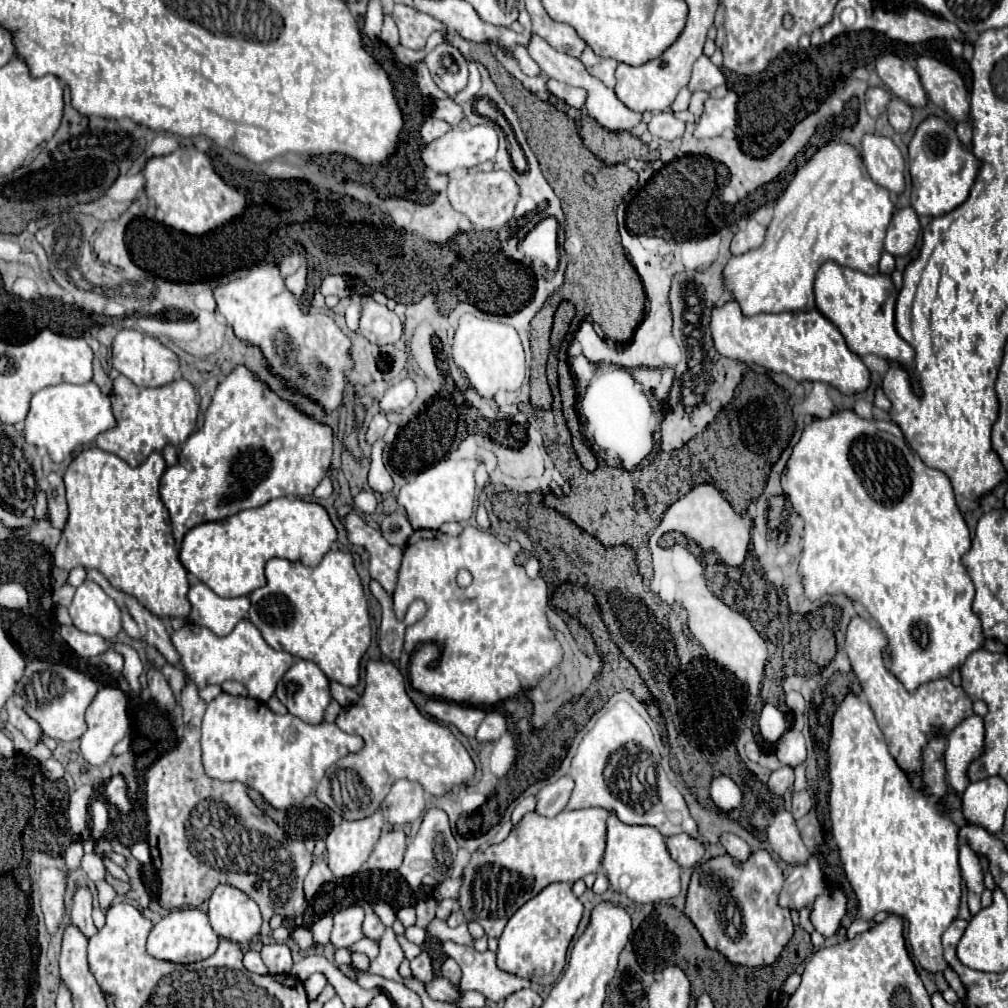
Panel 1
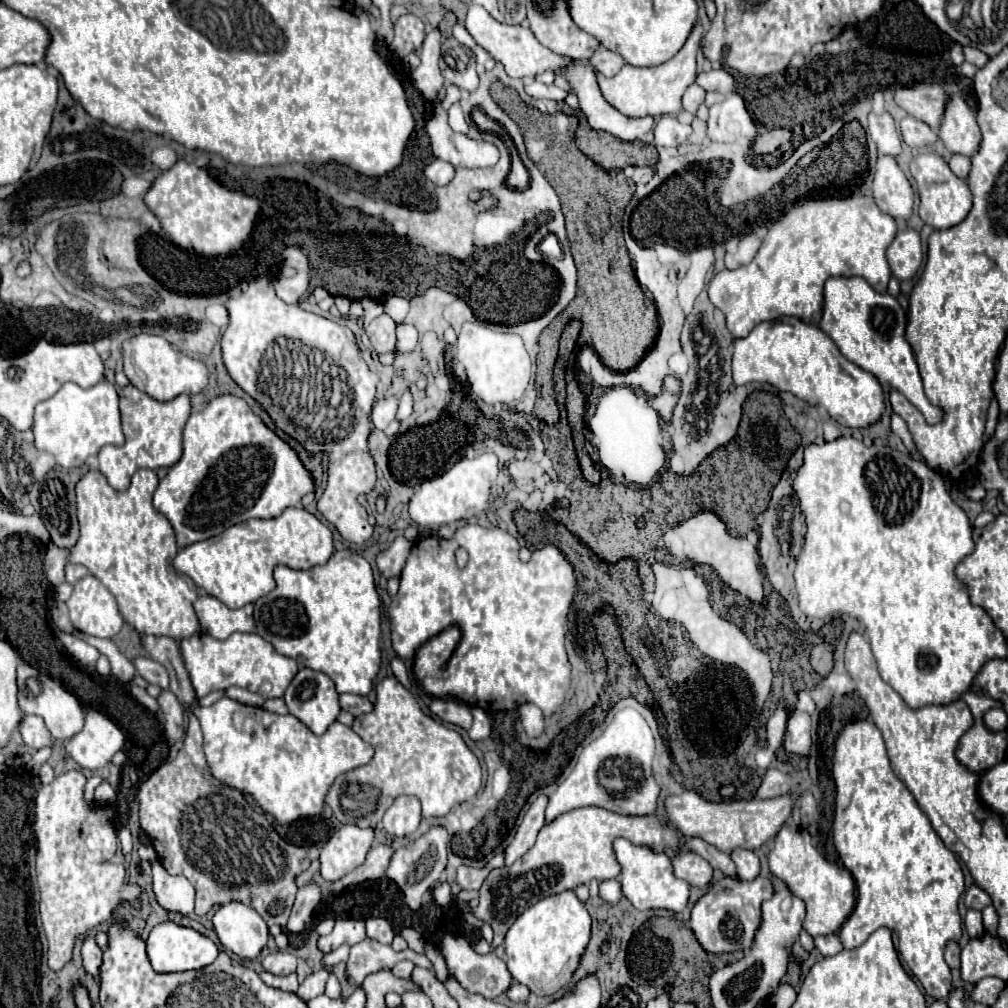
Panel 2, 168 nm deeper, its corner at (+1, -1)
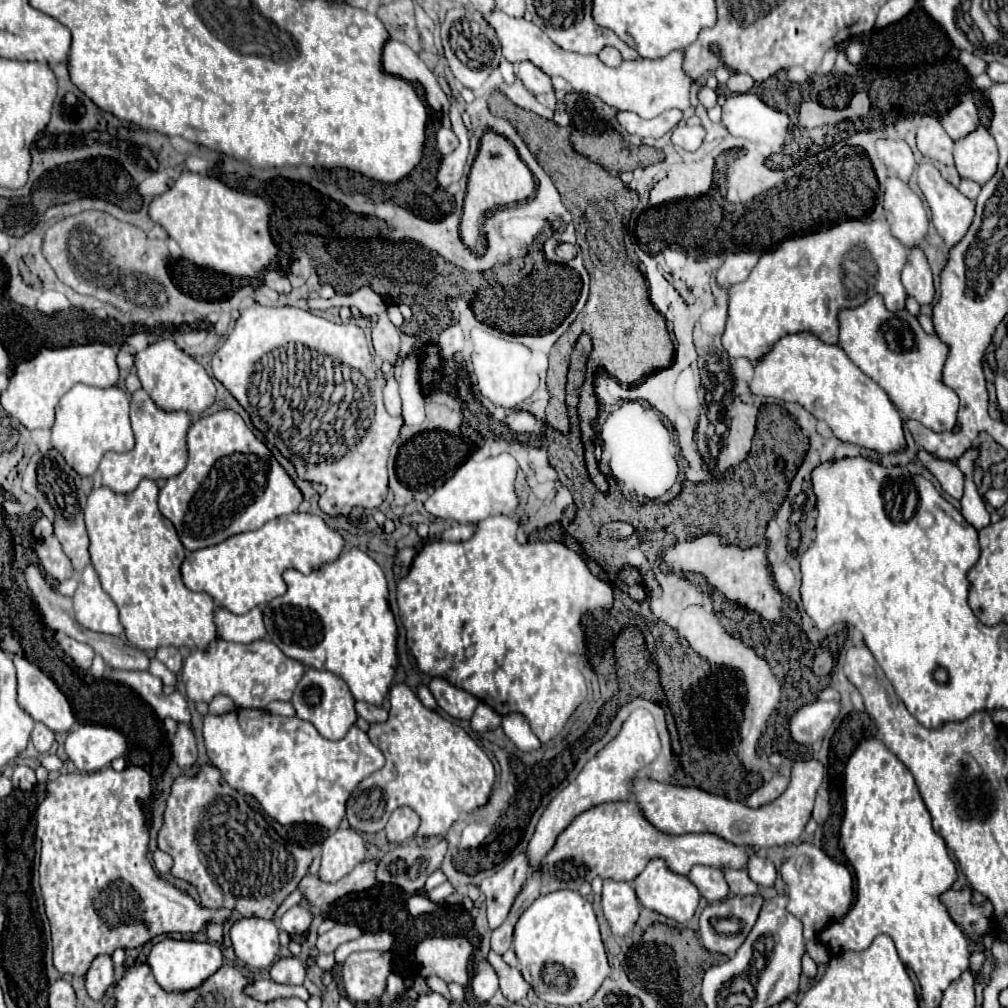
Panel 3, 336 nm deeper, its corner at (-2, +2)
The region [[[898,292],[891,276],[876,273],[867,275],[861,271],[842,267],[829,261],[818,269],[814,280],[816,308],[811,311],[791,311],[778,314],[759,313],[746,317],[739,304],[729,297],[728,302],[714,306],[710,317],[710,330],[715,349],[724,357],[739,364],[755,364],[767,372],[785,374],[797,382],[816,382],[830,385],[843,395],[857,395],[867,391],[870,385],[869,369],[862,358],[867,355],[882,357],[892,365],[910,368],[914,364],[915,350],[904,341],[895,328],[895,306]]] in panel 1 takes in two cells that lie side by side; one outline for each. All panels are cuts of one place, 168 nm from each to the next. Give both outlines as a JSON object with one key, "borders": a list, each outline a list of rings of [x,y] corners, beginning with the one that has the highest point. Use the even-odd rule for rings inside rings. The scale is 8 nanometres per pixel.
{"borders":[[[[829,261],[818,269],[814,280],[816,308],[837,329],[849,350],[858,357],[876,355],[892,365],[910,368],[914,364],[915,350],[904,341],[895,328],[895,306],[898,292],[891,276],[876,273],[867,275],[861,271],[842,267]]],[[[729,297],[728,302],[723,307],[715,305],[710,317],[712,341],[724,357],[739,364],[761,365],[767,372],[785,374],[797,382],[827,384],[846,396],[867,391],[869,369],[861,357],[849,350],[839,329],[817,308],[746,317],[734,299]]]]}

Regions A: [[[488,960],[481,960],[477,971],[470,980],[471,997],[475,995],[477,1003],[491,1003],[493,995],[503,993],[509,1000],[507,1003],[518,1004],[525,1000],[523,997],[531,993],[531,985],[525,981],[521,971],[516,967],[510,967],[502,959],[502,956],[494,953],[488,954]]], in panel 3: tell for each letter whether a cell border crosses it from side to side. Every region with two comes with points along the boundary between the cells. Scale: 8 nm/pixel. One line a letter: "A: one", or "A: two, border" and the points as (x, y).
A: two, border (488, 960), (497, 976), (499, 992)

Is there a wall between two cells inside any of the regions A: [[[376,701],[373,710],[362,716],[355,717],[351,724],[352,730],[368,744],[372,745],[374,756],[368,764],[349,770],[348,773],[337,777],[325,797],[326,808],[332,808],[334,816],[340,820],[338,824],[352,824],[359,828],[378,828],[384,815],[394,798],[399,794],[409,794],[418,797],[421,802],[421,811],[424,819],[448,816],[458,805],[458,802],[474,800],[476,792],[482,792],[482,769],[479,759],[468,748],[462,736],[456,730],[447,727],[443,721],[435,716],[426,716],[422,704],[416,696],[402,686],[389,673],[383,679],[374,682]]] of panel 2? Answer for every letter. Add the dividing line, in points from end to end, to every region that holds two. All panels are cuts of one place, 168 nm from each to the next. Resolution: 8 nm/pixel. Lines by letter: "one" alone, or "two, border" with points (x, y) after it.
A: one

